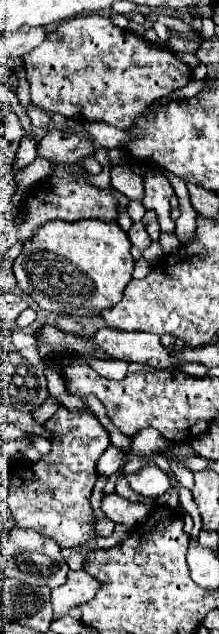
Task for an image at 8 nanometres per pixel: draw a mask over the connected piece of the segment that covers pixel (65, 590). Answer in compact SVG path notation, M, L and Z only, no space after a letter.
M71 570L67 574L67 582L51 592L51 604L53 604L53 618L61 618L67 614L69 608L89 602L95 598L97 590L101 588L101 582L81 570Z

